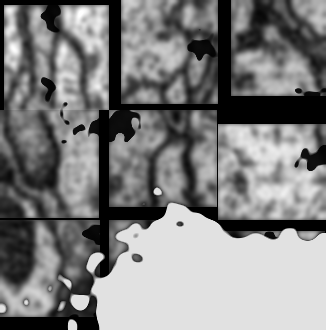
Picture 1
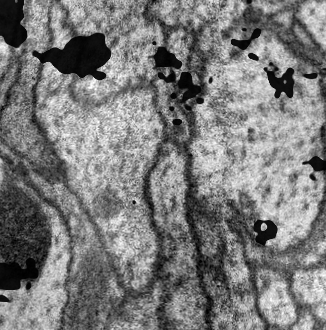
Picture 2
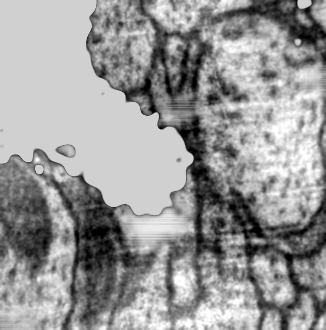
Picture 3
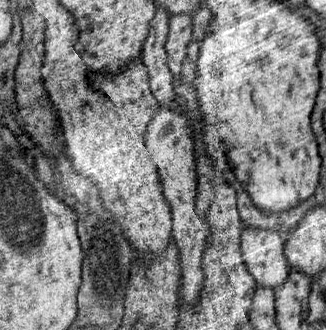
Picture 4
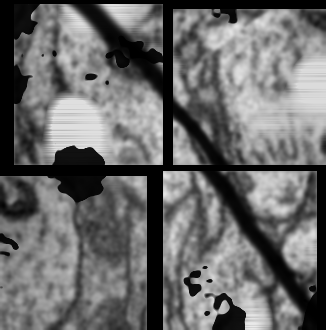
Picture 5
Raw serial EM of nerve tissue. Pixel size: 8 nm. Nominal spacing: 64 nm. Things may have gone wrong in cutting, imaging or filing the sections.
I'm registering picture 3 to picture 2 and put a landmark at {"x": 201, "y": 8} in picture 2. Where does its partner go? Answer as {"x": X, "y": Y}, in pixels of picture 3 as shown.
{"x": 193, "y": 19}

